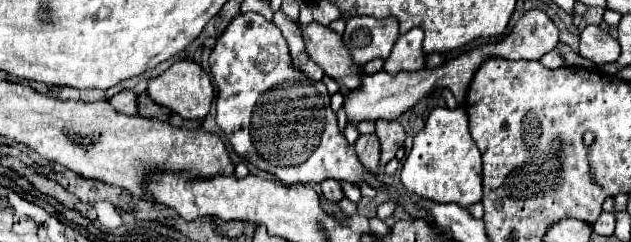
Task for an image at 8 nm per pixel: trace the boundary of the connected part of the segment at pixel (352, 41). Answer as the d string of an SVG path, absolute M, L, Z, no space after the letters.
M354 16L346 20L342 40L352 60L364 66L374 58L386 58L398 36L398 20L394 18L378 20L372 16Z

